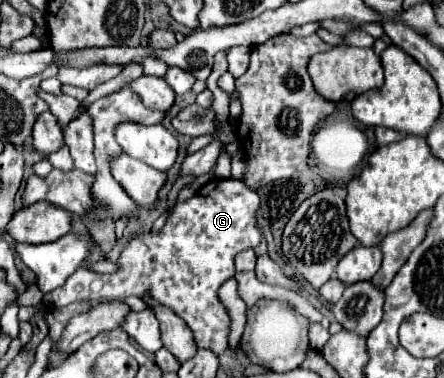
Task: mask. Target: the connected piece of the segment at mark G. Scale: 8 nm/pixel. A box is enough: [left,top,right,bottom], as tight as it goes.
[44,179,262,355]

